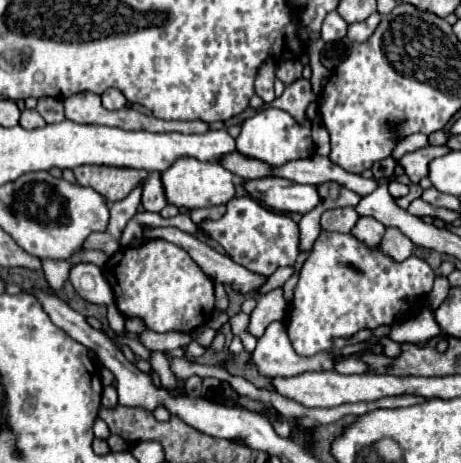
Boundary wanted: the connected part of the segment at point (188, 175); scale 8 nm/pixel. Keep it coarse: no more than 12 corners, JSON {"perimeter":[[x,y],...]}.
{"perimeter":[[176,161],[162,173],[168,203],[186,209],[234,197],[220,163]]}

